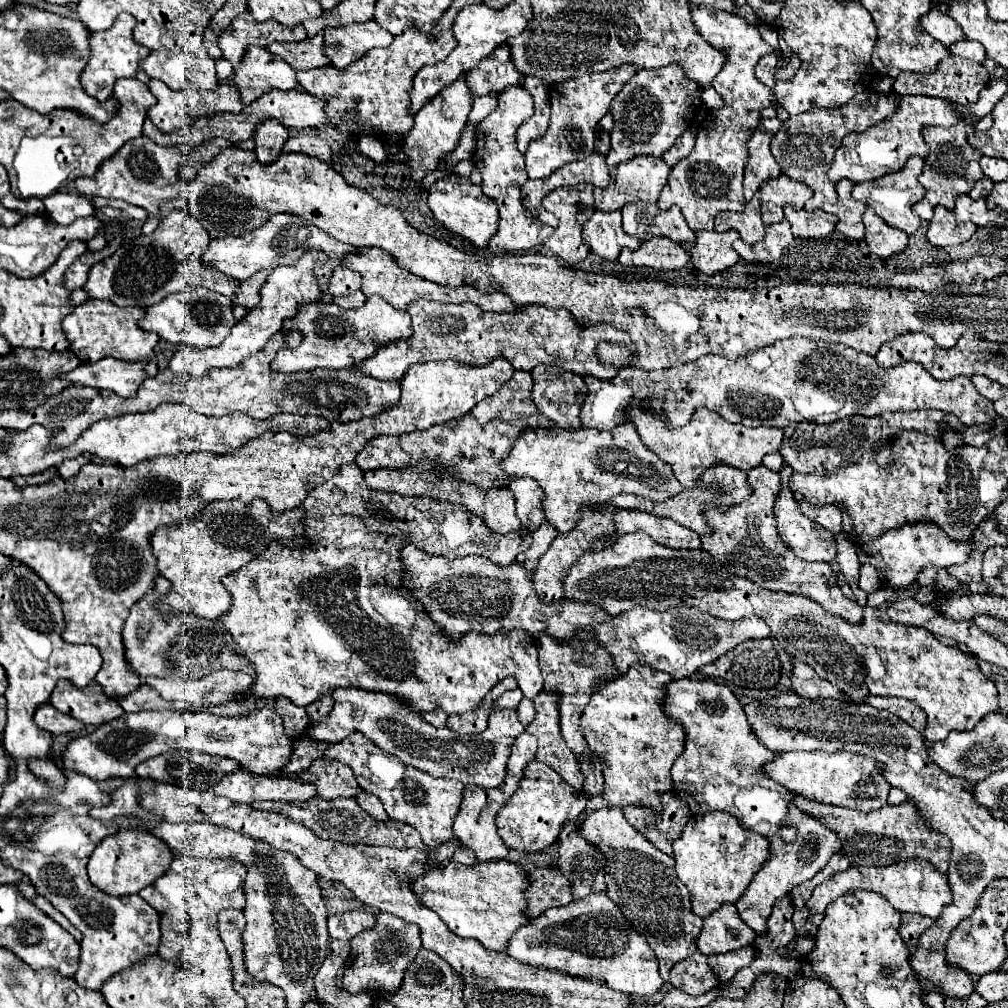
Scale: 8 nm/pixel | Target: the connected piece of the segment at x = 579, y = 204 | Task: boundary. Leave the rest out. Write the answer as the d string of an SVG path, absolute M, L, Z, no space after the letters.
M578 185L574 189L554 189L554 193L548 193L542 199L542 207L546 211L550 211L552 215L558 217L558 227L554 229L554 233L544 241L544 245L556 255L560 257L564 263L574 265L578 261L582 261L588 255L588 245L582 241L582 225L594 215L594 197L592 197L592 189L590 185Z

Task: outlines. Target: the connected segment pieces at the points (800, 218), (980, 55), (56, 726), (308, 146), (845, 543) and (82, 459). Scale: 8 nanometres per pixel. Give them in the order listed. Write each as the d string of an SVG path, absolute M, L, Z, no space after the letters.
M784 207L786 219L792 225L792 233L796 237L820 237L820 235L828 235L830 231L834 231L836 225L836 217L822 211L822 209L814 209L814 211L806 211L806 209L790 209Z
M962 39L962 41L954 43L954 45L950 45L948 49L950 49L950 55L958 55L958 57L972 59L972 61L978 61L978 63L986 61L986 51L982 49L982 45L978 41Z
M44 703L44 705L40 705L40 707L36 709L36 713L34 713L34 723L36 723L40 729L52 733L52 735L72 733L72 731L78 731L78 729L84 727L78 719L56 711L50 703Z
M294 135L290 137L284 147L282 147L282 153L306 153L306 155L312 155L312 157L318 157L322 161L328 161L330 163L330 145L318 137L318 135Z
M836 533L836 545L838 545L838 567L842 571L842 575L846 577L846 583L852 587L856 601L864 607L866 605L866 593L858 587L858 569L860 569L860 561L856 555L856 547L852 537L848 537L846 533Z
M82 453L82 455L74 457L74 459L66 459L66 461L58 467L58 475L64 477L64 479L74 477L74 475L80 471L80 467L82 467L84 463L88 463L88 461L90 461L90 453Z

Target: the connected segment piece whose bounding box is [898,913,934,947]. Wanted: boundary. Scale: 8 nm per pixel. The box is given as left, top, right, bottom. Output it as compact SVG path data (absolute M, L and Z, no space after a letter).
M902 913L902 925L900 925L898 933L906 941L908 947L914 947L914 945L918 945L920 933L930 925L934 925L934 921L930 917L922 917L918 913Z

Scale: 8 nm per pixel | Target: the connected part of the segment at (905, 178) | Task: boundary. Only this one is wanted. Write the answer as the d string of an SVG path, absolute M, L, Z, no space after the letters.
M910 157L910 161L906 161L906 165L898 173L892 173L890 177L880 177L878 181L870 181L866 185L854 185L852 197L870 205L876 211L876 215L882 217L890 227L902 229L910 235L920 227L920 217L912 213L912 205L924 197L924 187L918 183L922 167L924 161L920 157Z

